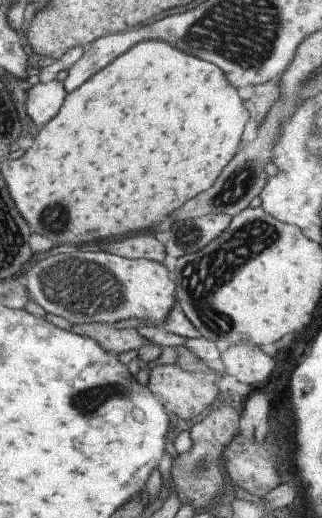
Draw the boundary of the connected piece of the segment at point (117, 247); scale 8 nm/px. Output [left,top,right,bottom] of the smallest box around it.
[104,234,167,264]

